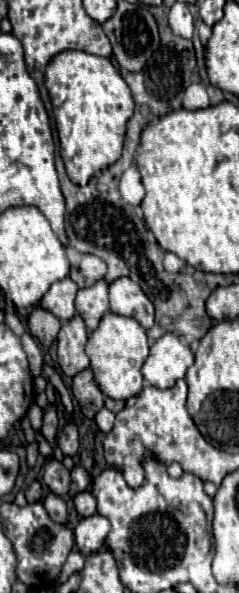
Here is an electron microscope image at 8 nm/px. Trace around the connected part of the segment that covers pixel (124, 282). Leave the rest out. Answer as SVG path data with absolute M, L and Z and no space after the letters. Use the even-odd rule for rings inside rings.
M118 277L110 283L110 311L134 317L144 329L154 325L154 305L130 277Z

